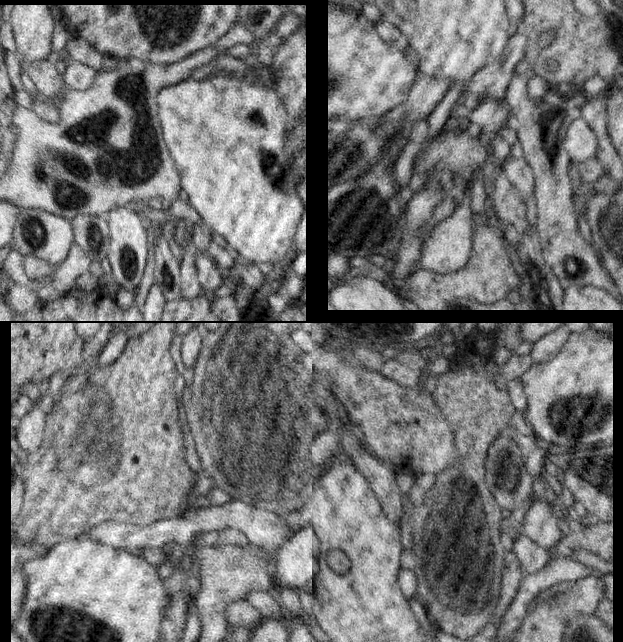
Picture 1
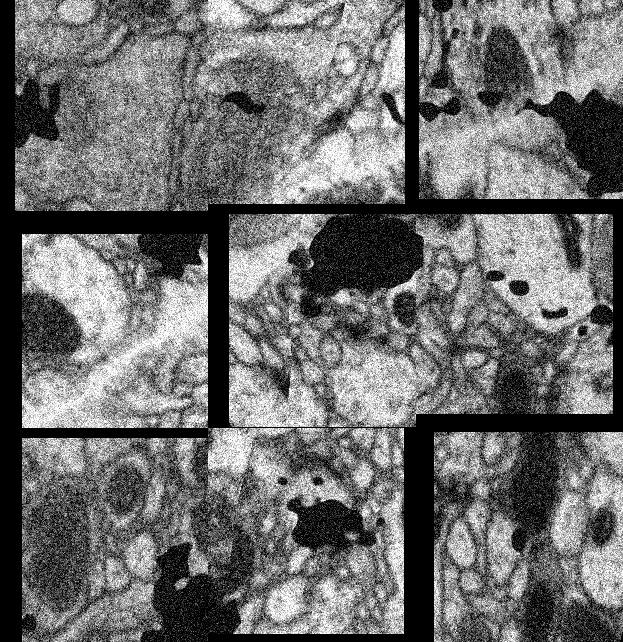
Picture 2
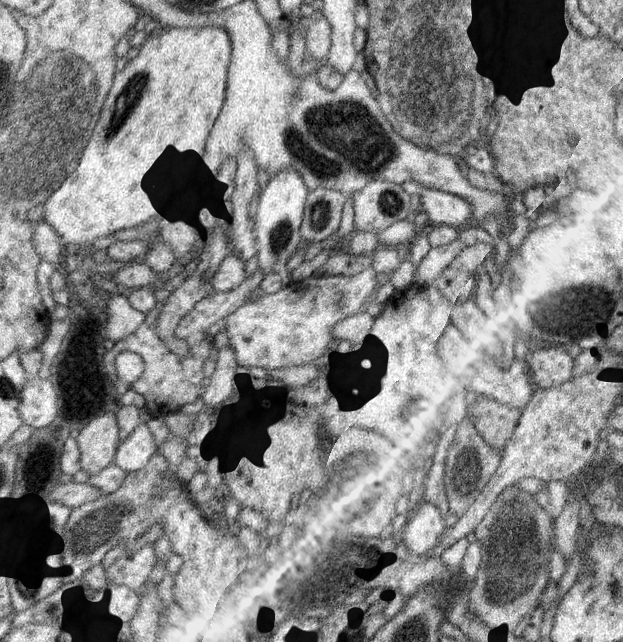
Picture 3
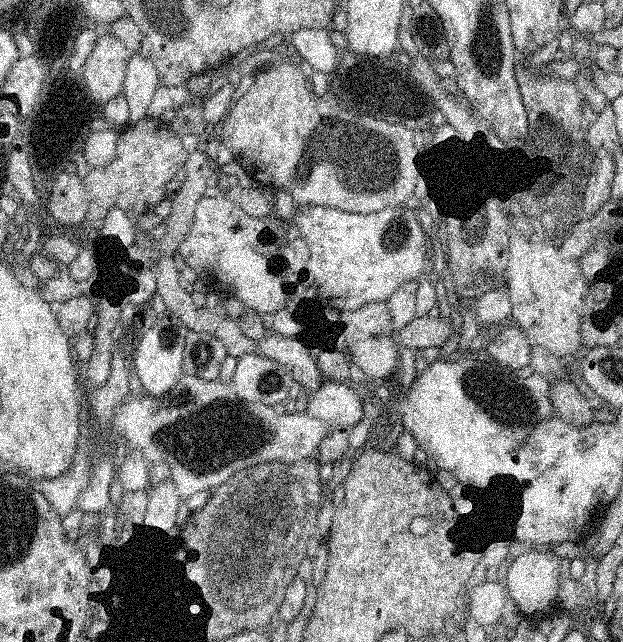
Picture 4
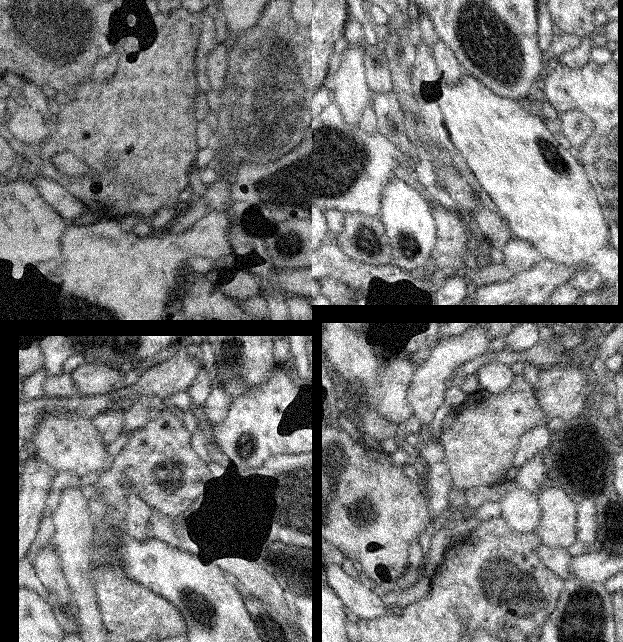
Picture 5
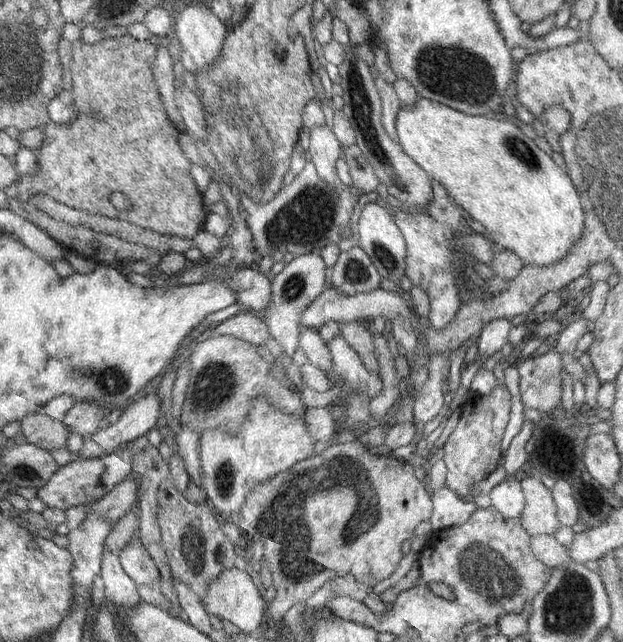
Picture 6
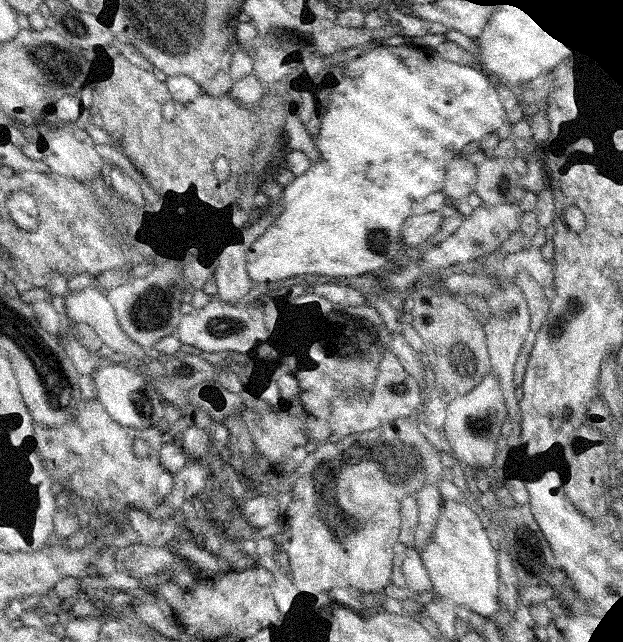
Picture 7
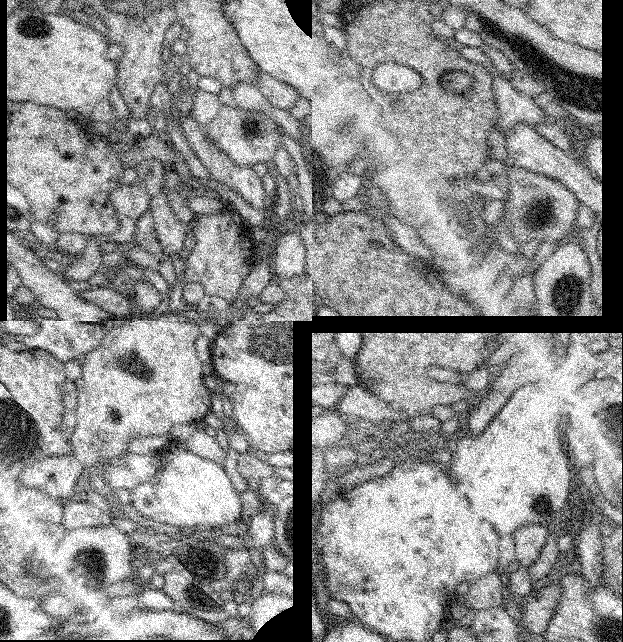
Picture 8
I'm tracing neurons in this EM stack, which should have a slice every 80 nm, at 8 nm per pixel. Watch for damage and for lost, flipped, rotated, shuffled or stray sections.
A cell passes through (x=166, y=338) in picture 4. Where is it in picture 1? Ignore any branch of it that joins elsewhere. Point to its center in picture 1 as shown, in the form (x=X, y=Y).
(x=128, y=250)

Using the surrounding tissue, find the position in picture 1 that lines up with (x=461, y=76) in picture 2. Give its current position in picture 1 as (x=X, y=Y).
(x=107, y=35)

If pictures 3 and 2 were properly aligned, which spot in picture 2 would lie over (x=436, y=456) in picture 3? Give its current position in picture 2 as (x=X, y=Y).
(x=162, y=485)

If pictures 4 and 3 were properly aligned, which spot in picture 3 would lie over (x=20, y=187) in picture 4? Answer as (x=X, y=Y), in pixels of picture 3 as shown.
(x=62, y=318)

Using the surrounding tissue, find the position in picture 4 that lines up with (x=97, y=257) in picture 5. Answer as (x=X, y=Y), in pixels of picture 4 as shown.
(x=454, y=438)

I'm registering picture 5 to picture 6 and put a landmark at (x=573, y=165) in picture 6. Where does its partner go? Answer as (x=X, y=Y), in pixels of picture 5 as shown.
(x=593, y=169)

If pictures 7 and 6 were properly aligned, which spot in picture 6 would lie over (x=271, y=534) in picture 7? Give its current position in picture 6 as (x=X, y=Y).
(x=416, y=450)

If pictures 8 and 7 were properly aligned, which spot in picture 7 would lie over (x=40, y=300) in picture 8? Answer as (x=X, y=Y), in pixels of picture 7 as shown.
(x=235, y=395)

